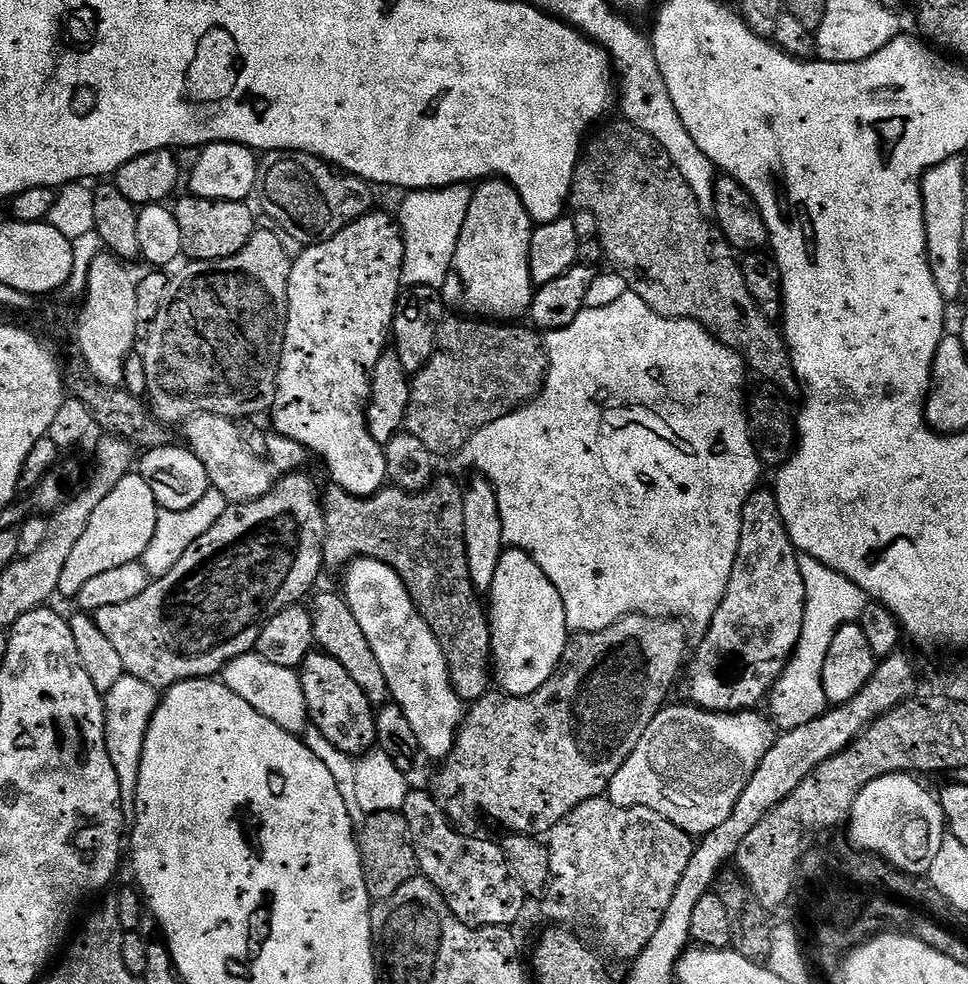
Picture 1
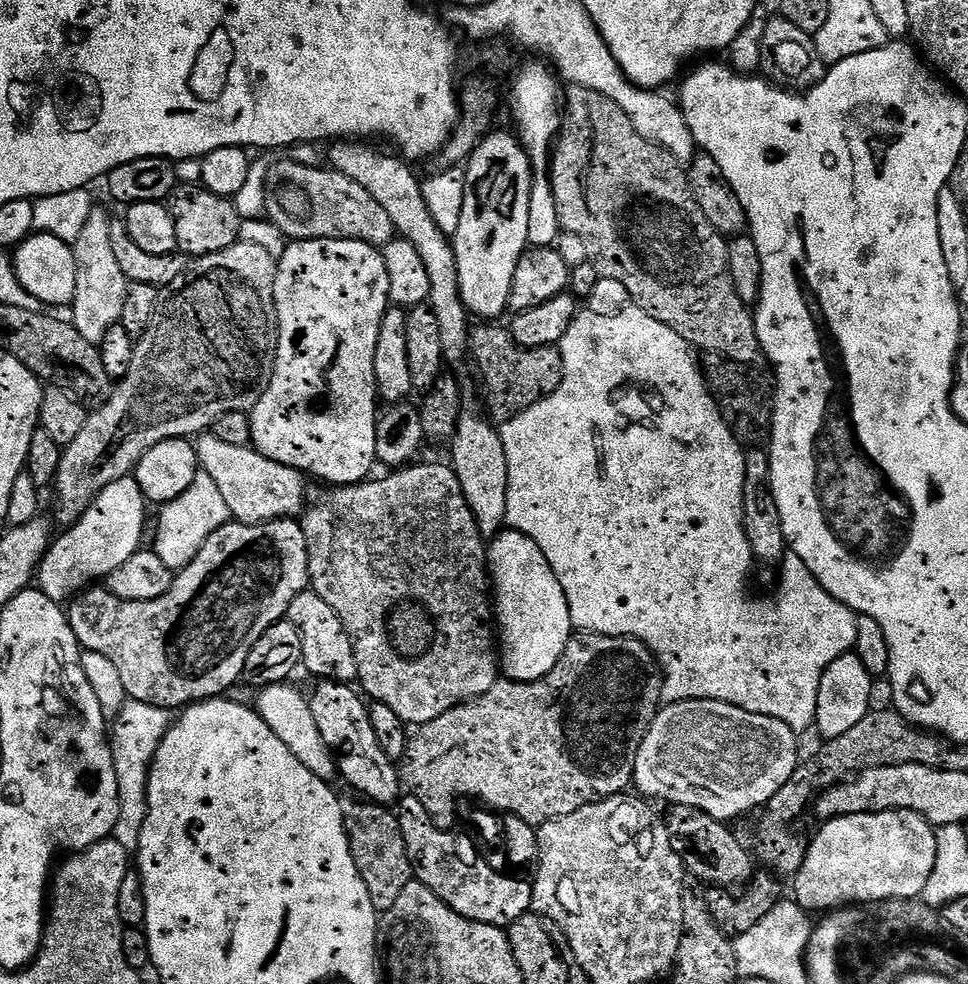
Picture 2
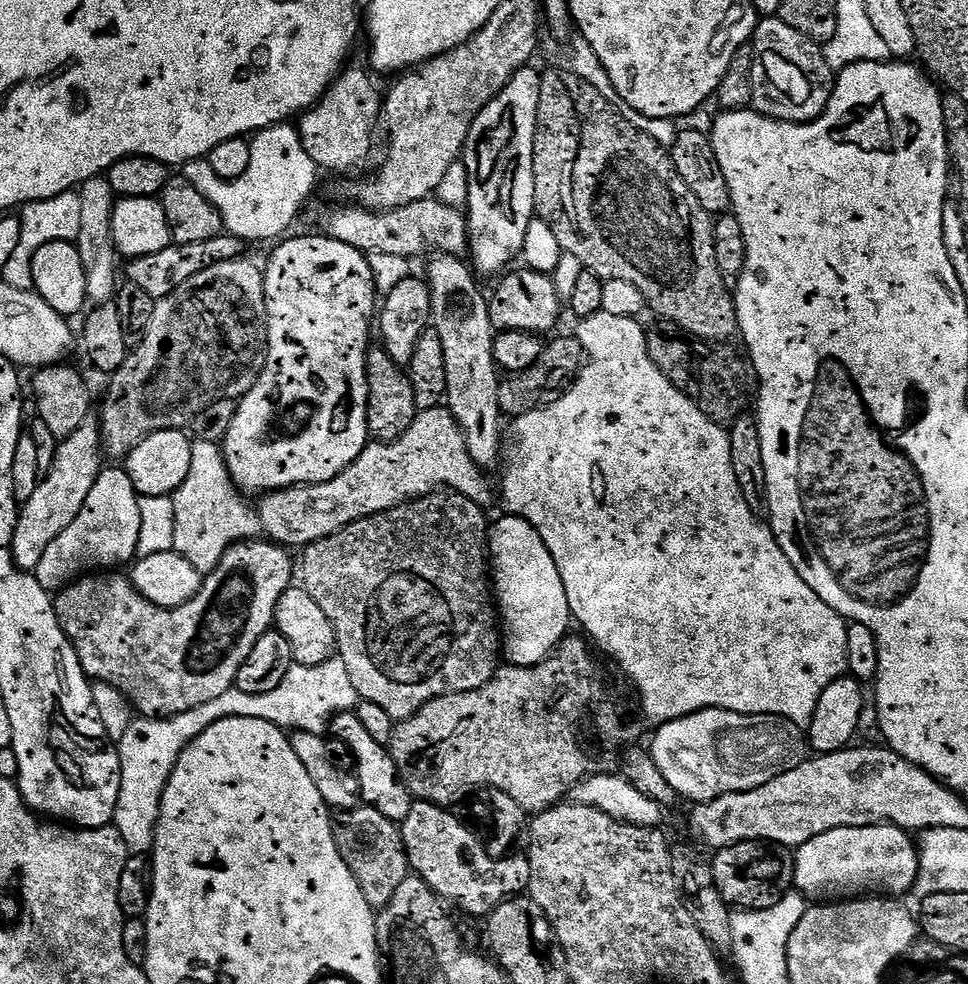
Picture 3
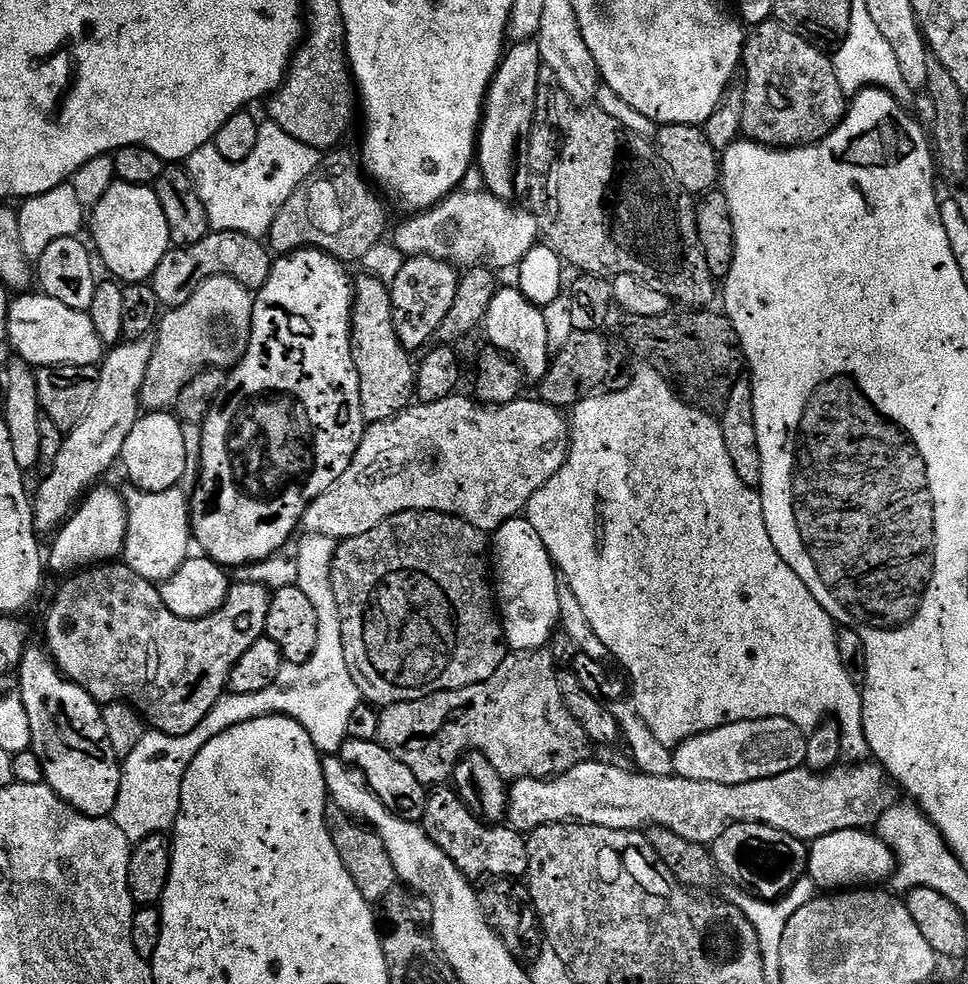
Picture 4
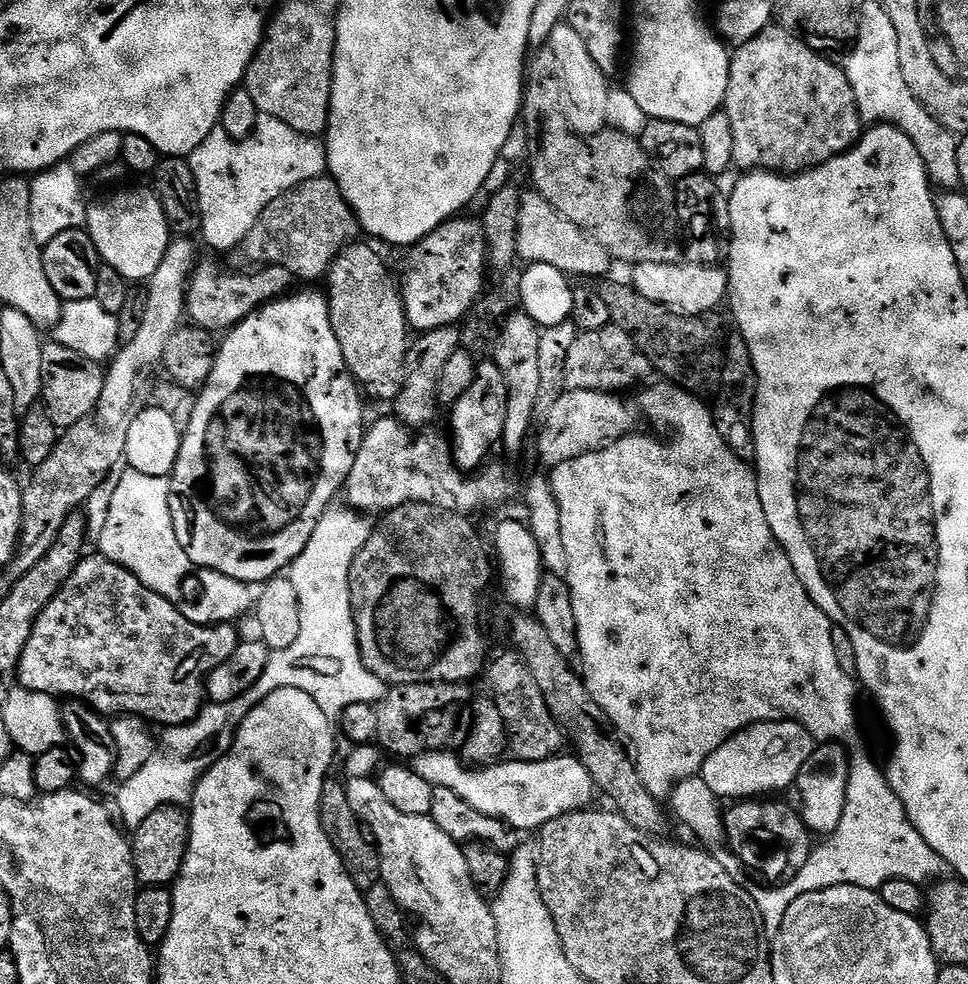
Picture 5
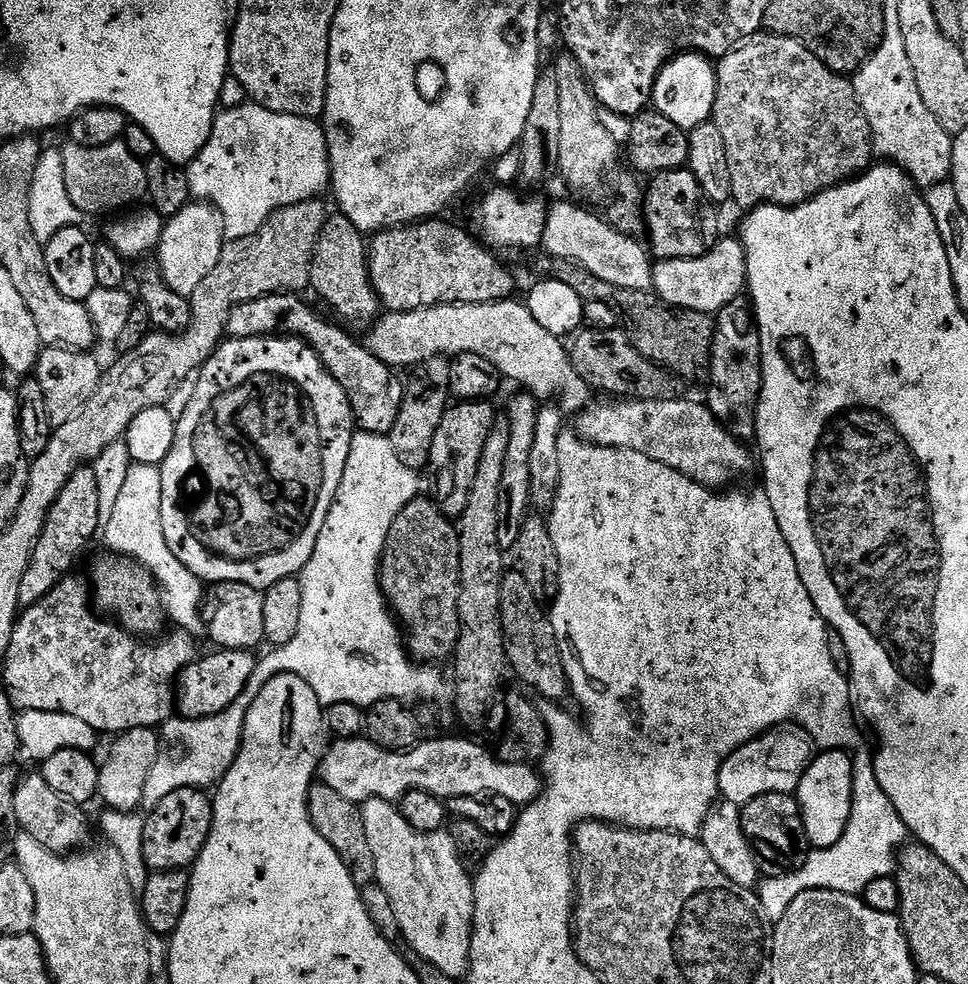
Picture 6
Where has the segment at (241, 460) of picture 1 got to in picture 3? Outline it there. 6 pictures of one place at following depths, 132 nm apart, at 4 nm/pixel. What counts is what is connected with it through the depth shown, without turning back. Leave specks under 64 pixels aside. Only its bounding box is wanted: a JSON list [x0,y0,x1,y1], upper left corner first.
[260,406,492,546]

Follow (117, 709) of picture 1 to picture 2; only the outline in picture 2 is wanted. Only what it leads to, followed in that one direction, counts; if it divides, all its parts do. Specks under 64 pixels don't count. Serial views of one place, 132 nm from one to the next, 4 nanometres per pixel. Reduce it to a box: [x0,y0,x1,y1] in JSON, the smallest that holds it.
[110,698,174,849]

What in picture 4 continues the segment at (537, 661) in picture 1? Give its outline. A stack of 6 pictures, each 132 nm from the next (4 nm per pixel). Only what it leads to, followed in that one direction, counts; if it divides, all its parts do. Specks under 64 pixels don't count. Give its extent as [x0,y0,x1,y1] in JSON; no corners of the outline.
[490,518,560,652]

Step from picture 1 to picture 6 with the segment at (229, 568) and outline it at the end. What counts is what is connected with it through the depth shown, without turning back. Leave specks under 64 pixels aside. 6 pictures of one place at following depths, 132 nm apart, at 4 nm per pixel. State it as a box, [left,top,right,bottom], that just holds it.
[2,574,197,734]

